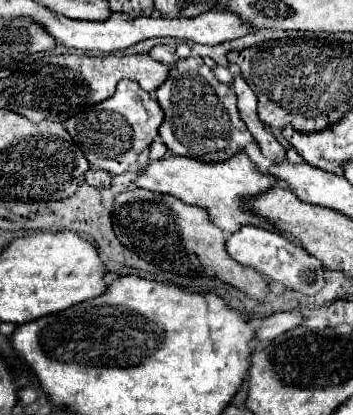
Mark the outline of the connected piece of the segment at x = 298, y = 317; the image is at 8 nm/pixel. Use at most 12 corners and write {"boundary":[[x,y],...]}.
{"boundary":[[278,312],[264,318],[256,330],[258,340],[276,336],[300,326],[300,312]]}

